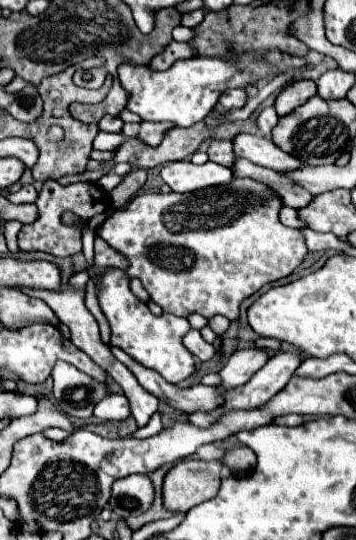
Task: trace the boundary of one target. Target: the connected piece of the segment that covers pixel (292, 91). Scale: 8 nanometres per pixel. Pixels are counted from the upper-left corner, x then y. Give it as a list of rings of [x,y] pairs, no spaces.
[[[301,79],[301,81],[293,81],[291,85],[287,85],[277,101],[275,101],[275,111],[279,117],[285,117],[289,115],[295,107],[303,105],[305,101],[309,101],[313,95],[317,95],[317,85],[315,81],[307,81],[307,79]]]

